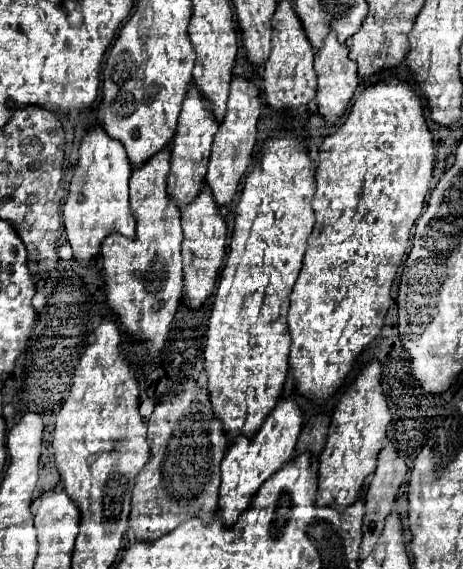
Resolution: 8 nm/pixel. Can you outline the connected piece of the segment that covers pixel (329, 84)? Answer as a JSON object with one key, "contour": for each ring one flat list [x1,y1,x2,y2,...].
{"contour":[[334,30,326,36,324,46,316,52,314,56,314,68,318,74,318,112,328,120,328,122,336,122,350,106,352,96,358,88,358,74,356,74,356,66,354,60,348,58,348,48,344,42,340,42,334,34]]}

